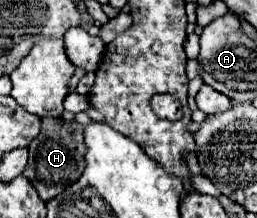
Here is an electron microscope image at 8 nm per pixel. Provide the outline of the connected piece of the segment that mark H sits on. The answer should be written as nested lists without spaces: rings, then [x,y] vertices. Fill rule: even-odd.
[[[46,117],[42,119],[42,131],[38,133],[38,137],[32,139],[28,151],[30,157],[24,169],[24,177],[34,185],[42,201],[50,201],[56,195],[60,195],[64,189],[74,185],[84,173],[84,153],[86,153],[84,125],[80,125],[78,121]]]

